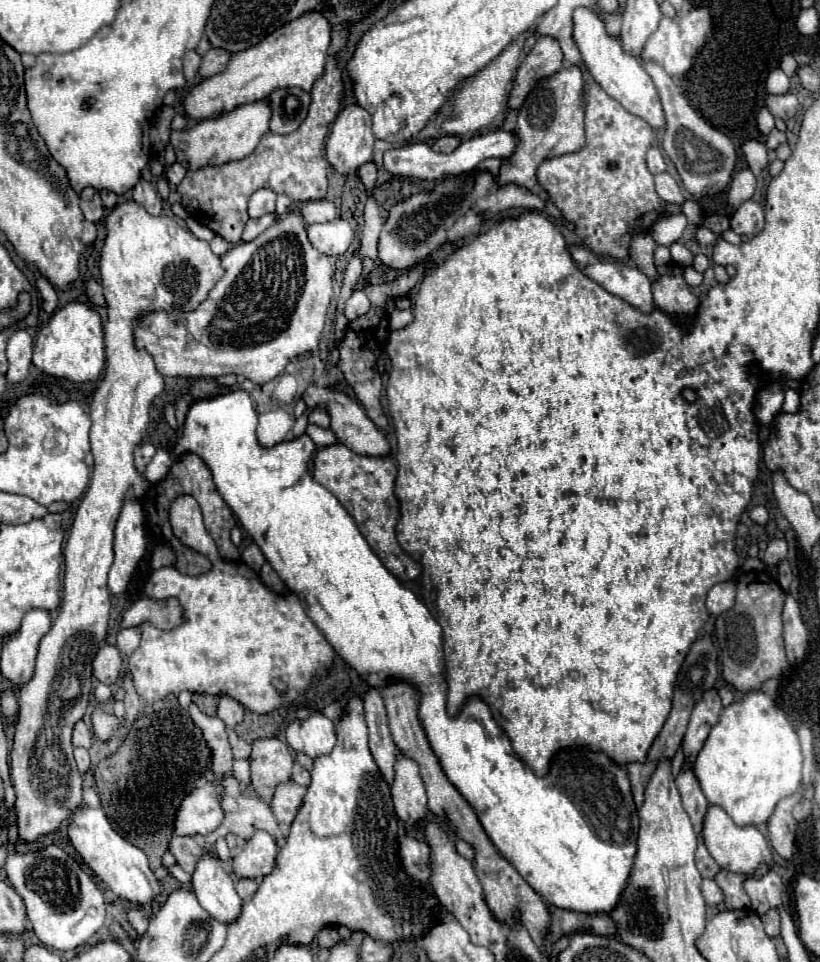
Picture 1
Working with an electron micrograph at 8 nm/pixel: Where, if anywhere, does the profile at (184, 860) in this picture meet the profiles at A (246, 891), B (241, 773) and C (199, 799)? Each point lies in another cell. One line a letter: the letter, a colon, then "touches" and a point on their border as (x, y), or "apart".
A: apart
B: apart
C: touches (185, 835)

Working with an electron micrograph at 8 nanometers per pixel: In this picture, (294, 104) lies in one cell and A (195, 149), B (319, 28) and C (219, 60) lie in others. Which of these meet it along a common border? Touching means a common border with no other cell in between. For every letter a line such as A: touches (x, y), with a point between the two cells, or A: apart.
A: touches (270, 115)
B: touches (289, 87)
C: apart

